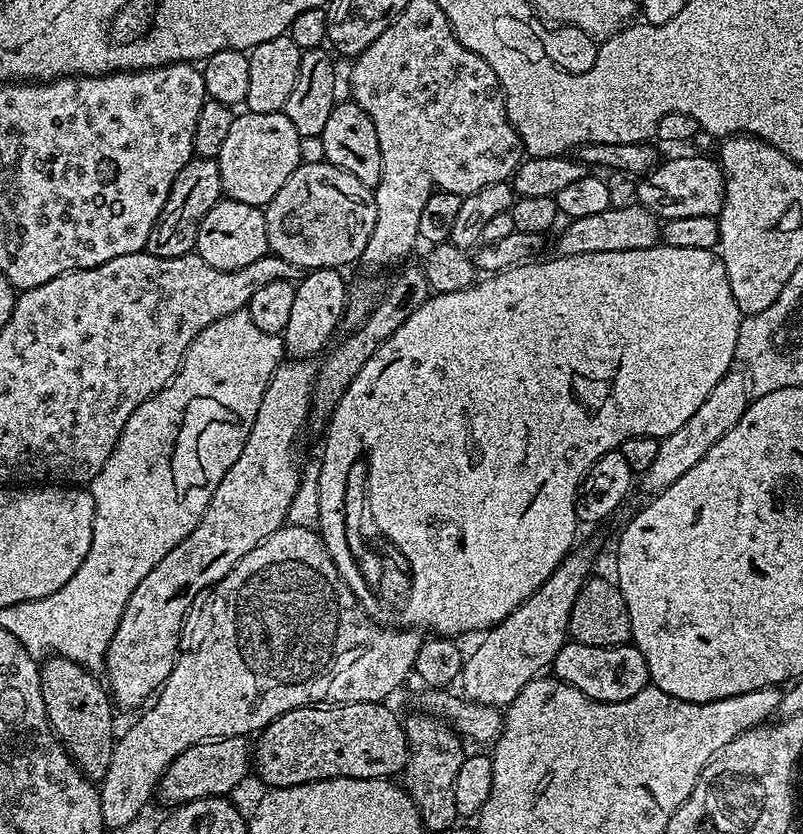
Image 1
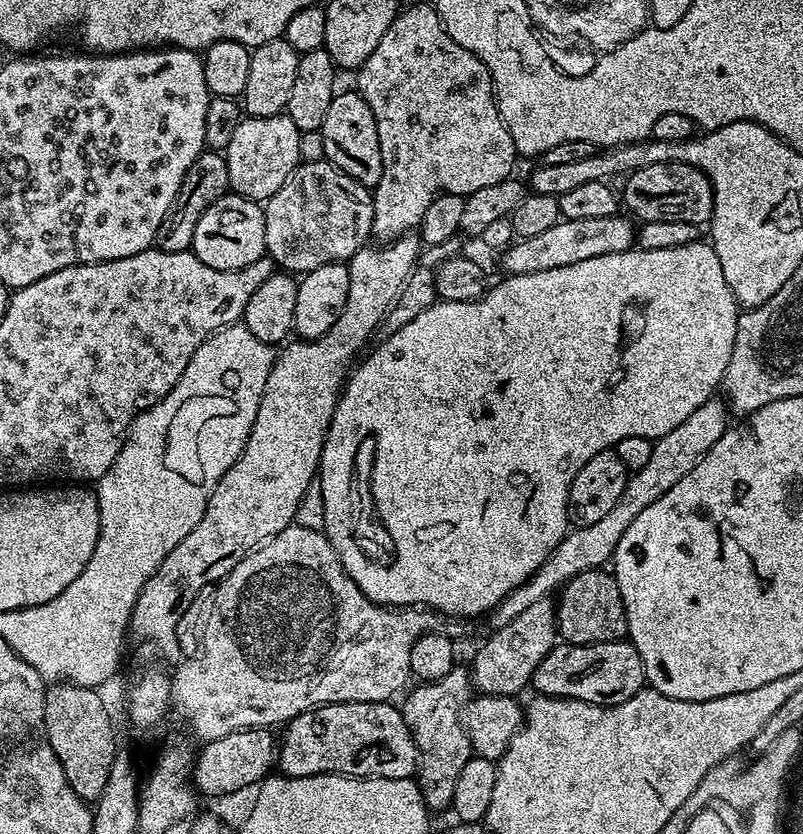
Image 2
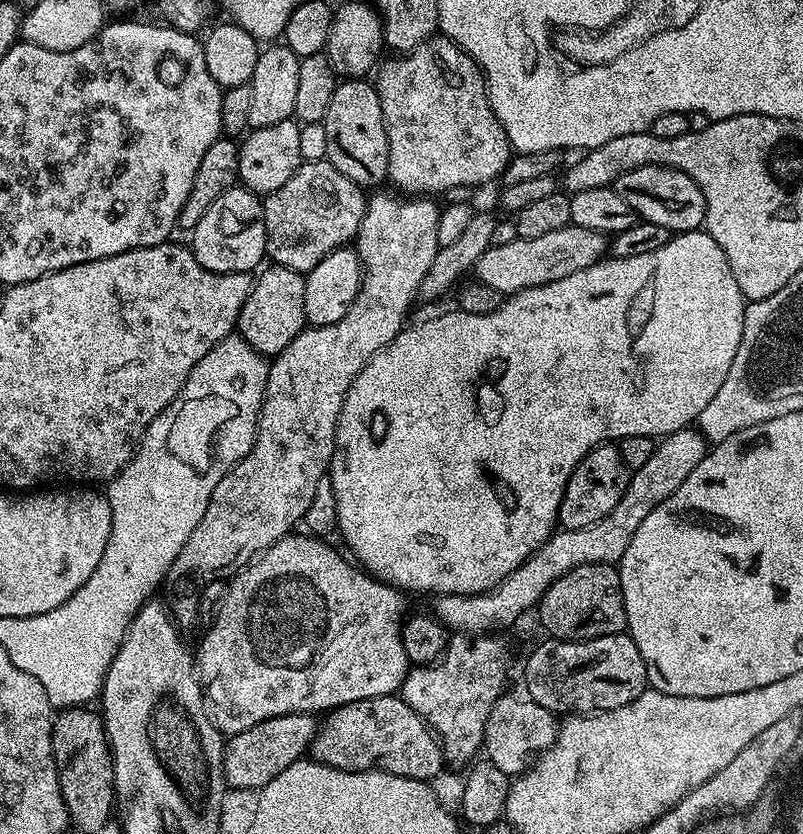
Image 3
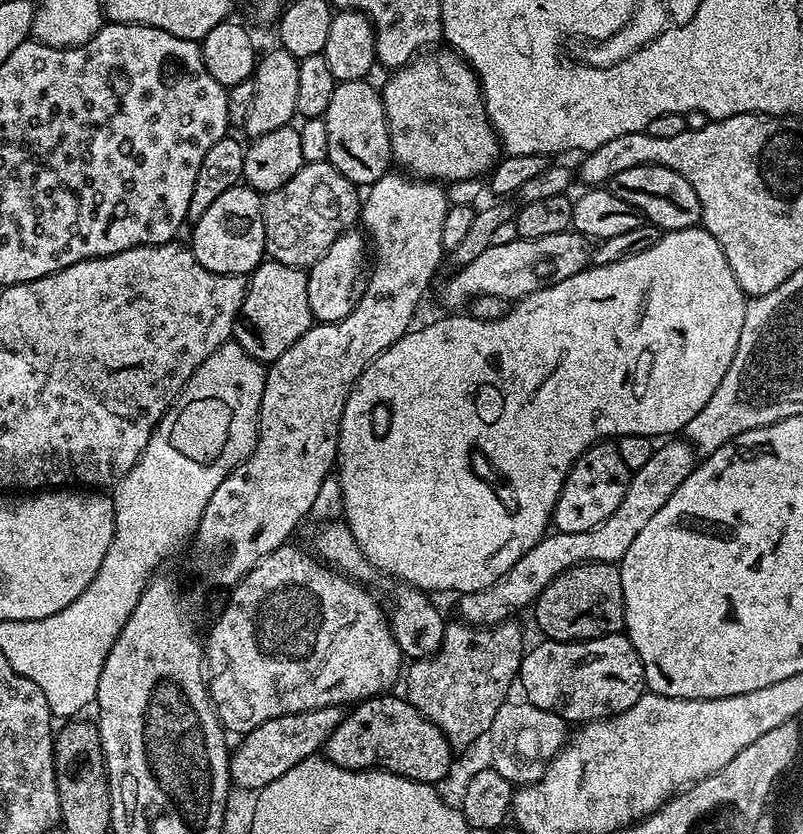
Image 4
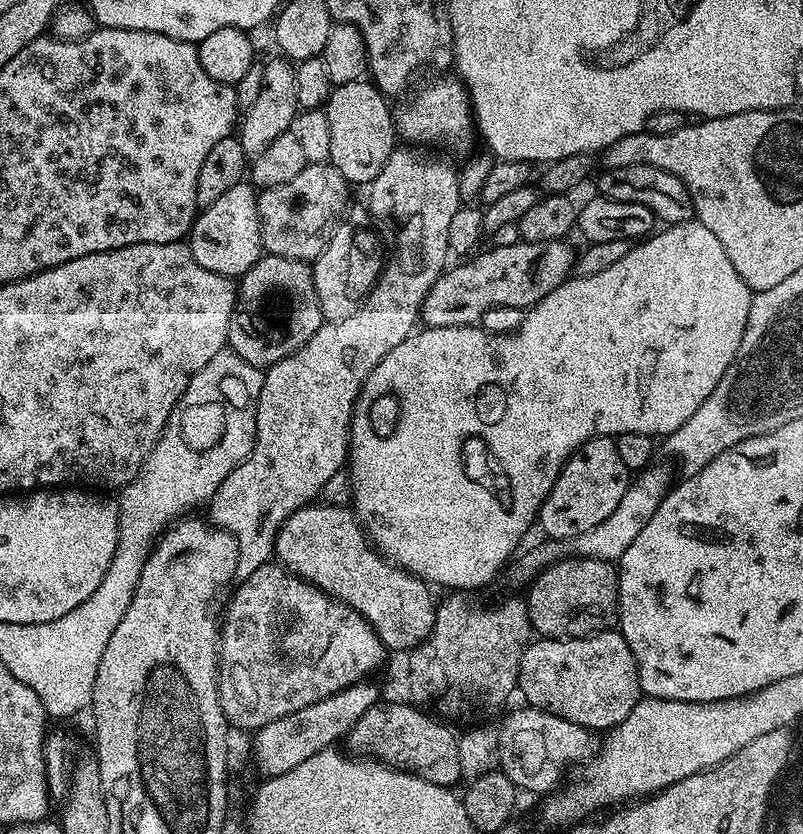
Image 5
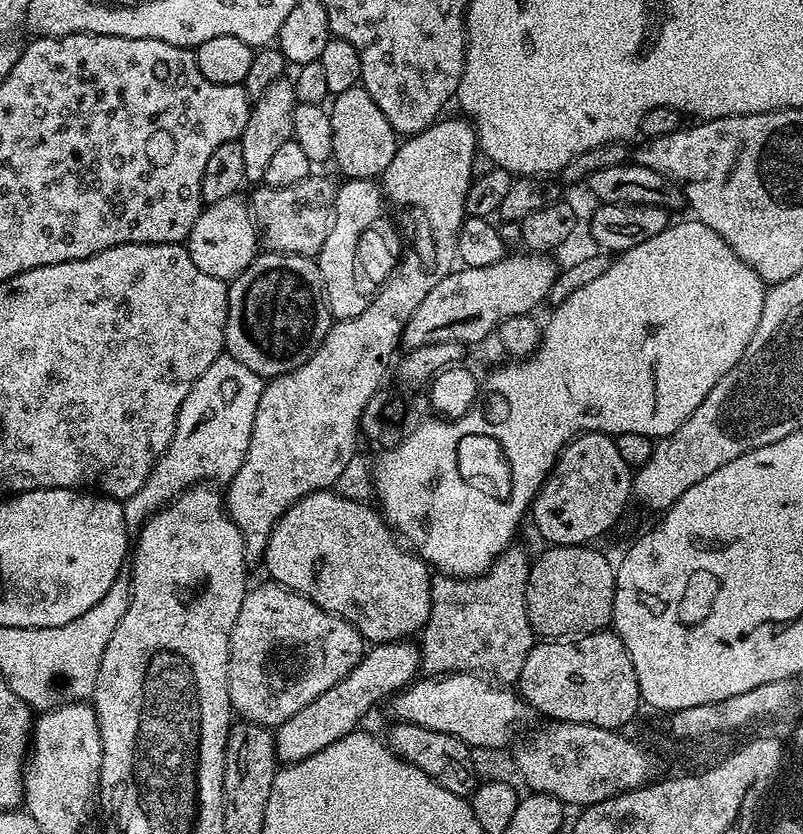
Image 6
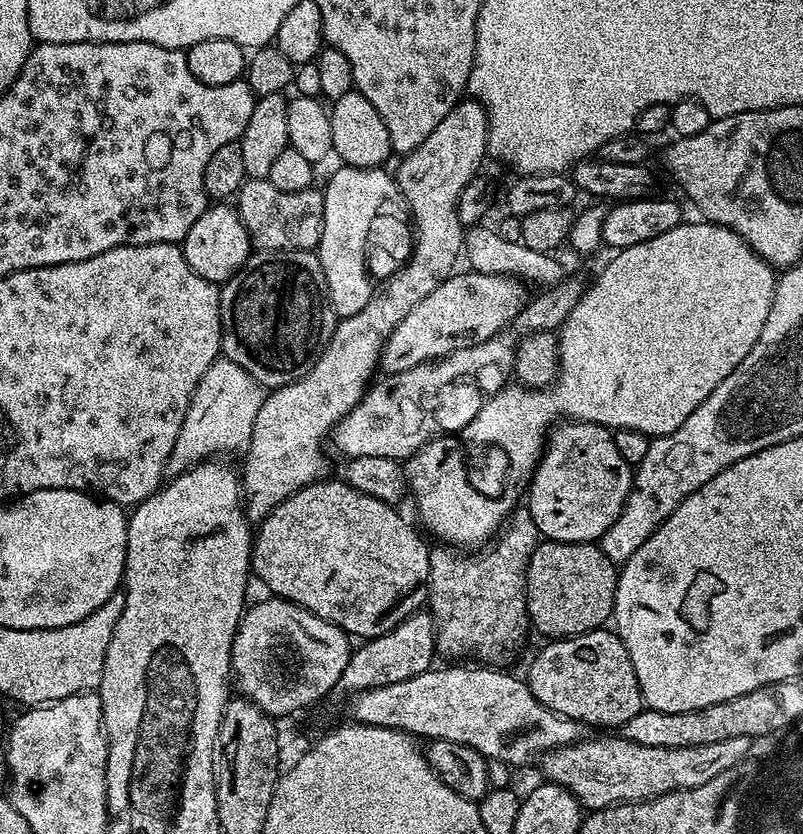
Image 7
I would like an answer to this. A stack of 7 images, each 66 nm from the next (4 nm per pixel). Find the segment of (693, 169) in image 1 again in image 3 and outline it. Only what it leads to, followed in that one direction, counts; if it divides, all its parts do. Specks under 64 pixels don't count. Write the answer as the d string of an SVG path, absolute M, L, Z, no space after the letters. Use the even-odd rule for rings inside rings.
M643 164L638 166L638 170L630 170L630 174L622 174L614 187L618 198L622 198L622 202L626 202L641 221L657 223L673 234L695 232L704 223L706 198L698 182L682 170L668 168L664 164Z

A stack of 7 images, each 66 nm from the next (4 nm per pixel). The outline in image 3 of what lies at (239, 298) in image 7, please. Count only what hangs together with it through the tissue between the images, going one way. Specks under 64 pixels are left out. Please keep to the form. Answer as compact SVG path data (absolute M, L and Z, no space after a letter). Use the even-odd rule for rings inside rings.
M268 266L255 277L250 294L236 319L238 334L265 358L275 358L279 352L286 350L290 342L306 327L304 319L304 276L301 273Z

